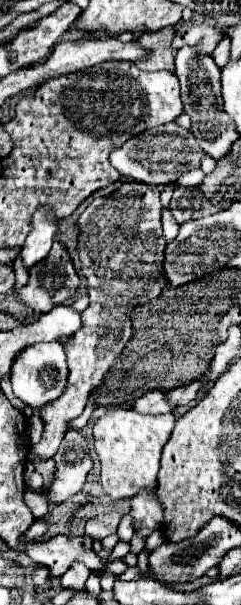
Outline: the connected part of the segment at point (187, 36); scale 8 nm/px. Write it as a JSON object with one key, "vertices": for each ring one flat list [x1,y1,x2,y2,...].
{"vertices":[[201,18,187,22,177,28,177,36,173,40,173,48,181,48,185,44,195,46,199,44,201,54,211,54,217,46,217,42,223,38,223,32,215,30,211,24,205,24]]}

